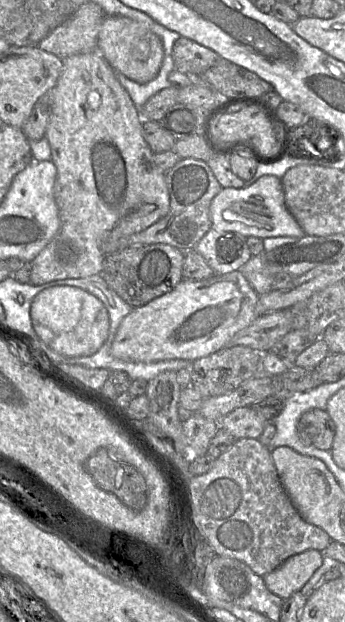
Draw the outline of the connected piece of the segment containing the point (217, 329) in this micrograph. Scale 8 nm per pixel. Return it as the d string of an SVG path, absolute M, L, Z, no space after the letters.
M240 270L227 274L213 274L204 280L183 279L172 291L133 308L122 320L111 346L114 357L125 361L145 363L169 359L192 362L206 357L224 347L240 331L257 317L256 306L260 295L253 289Z

